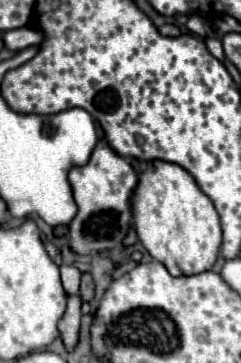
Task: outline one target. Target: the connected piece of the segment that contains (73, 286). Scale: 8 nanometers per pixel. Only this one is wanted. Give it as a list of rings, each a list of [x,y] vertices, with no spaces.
[[[61,264],[61,280],[63,280],[63,286],[65,286],[67,294],[77,294],[79,292],[79,280],[81,280],[79,268],[69,266],[69,264]]]

